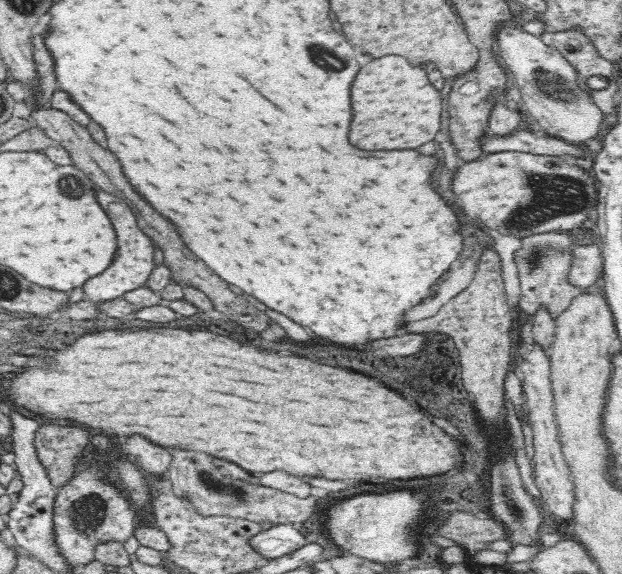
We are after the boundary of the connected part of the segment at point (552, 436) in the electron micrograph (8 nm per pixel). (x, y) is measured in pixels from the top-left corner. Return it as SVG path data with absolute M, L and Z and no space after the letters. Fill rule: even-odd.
M537 342L524 351L522 360L518 363L517 373L523 387L525 406L528 420L533 430L534 484L542 493L542 502L545 502L559 522L572 523L576 491L571 480L571 470L561 451L558 424L555 418L553 389L551 384L551 361L544 348Z

